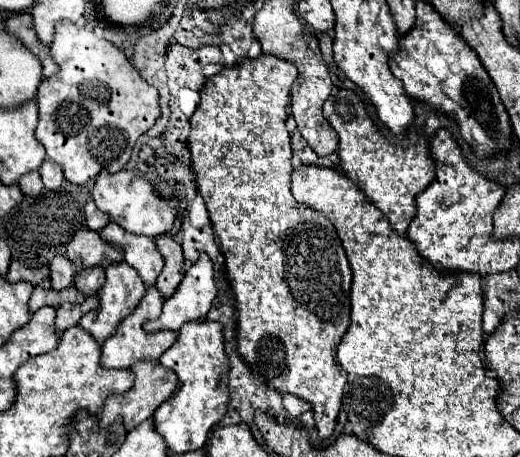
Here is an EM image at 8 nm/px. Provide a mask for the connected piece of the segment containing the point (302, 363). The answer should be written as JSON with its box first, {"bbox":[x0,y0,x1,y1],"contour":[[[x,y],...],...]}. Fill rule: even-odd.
{"bbox":[187,54,351,440],"contour":[[[263,54],[257,60],[245,60],[243,64],[225,66],[217,76],[211,76],[205,82],[205,88],[201,90],[201,102],[199,102],[195,114],[191,116],[191,134],[187,140],[187,148],[191,154],[191,170],[195,172],[195,182],[199,186],[199,194],[203,196],[203,200],[207,204],[213,230],[215,230],[215,234],[219,238],[219,246],[225,254],[225,264],[227,264],[227,272],[231,278],[231,288],[233,288],[235,300],[237,300],[237,352],[255,374],[259,372],[261,380],[267,386],[271,386],[283,394],[287,392],[287,394],[293,394],[293,396],[309,402],[319,438],[327,440],[327,438],[331,438],[331,434],[335,430],[337,414],[341,410],[343,390],[347,384],[347,374],[343,372],[343,368],[335,360],[335,346],[341,344],[341,338],[345,336],[349,322],[351,322],[351,302],[349,302],[351,266],[349,266],[349,260],[345,256],[345,250],[341,246],[341,240],[339,240],[333,224],[323,214],[297,204],[291,194],[293,166],[291,166],[291,142],[289,142],[289,132],[285,128],[285,120],[287,120],[287,104],[291,100],[291,86],[295,80],[297,80],[297,68],[293,68],[293,64],[287,64],[285,60],[277,60],[275,56]],[[295,236],[299,236],[299,244],[293,244]]]}

